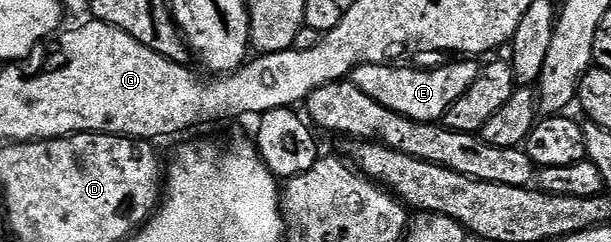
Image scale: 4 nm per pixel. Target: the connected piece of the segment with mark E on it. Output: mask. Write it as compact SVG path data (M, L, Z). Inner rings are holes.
M456 58L453 64L444 64L441 68L400 68L404 66L397 66L395 63L391 64L363 64L362 66L358 66L351 74L352 83L358 86L358 90L362 90L366 94L370 94L370 98L374 98L374 102L382 102L382 106L386 106L386 110L394 110L394 114L402 114L406 118L414 118L418 122L426 122L427 124L433 122L443 121L444 115L446 114L446 110L450 107L454 102L458 102L458 98L462 98L462 94L466 94L466 90L470 90L470 86L474 86L474 82L480 77L480 73L482 71L481 65L475 59L472 58Z

